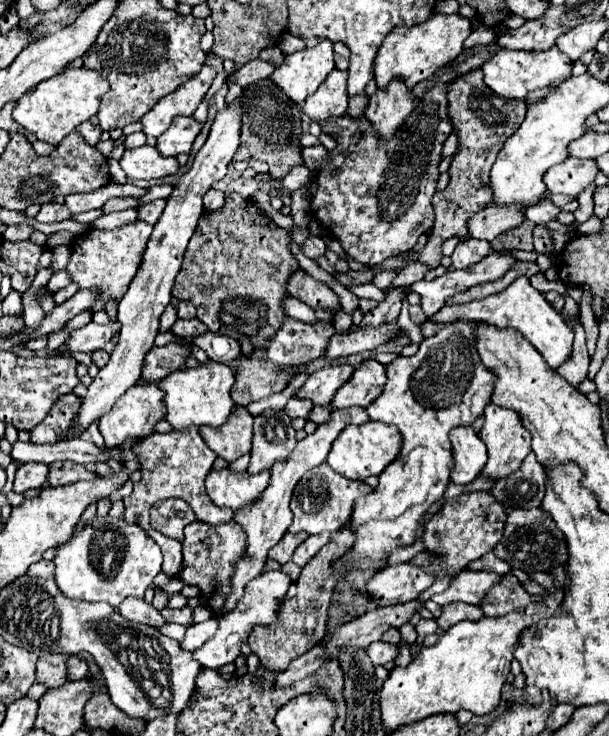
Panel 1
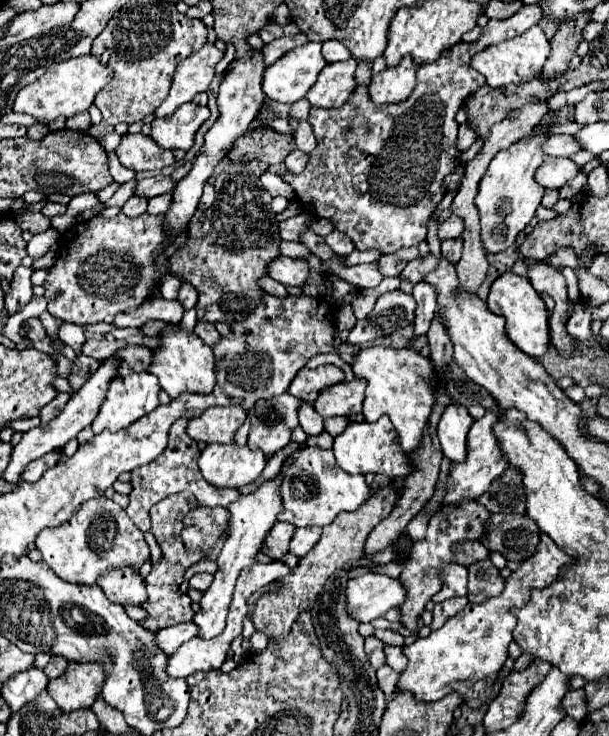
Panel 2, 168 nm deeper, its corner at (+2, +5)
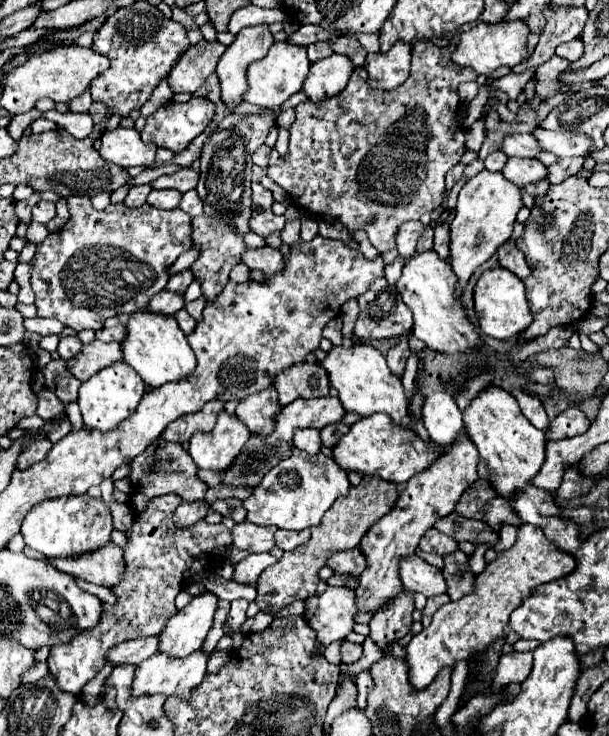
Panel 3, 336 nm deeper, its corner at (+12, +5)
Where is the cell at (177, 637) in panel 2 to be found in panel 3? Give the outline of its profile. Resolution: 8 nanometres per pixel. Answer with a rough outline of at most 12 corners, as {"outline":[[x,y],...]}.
{"outline":[[140,637],[108,651],[112,665],[138,665],[158,649],[158,637]]}

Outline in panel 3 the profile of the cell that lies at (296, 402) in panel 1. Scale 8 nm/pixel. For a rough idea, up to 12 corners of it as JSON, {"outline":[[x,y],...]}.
{"outline":[[300,429],[294,445],[310,455],[322,449],[320,431]]}

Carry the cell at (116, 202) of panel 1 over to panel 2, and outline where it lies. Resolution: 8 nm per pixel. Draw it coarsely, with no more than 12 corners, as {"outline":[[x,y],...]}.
{"outline":[[164,175],[138,181],[134,197],[156,197],[176,187]]}

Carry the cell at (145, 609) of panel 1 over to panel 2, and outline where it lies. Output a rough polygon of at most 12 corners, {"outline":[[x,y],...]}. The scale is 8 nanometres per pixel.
{"outline":[[116,569],[98,579],[118,605],[142,607],[144,581],[132,569]]}

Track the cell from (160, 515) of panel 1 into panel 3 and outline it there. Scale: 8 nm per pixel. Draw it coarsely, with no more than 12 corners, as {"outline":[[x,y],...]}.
{"outline":[[178,495],[134,517],[100,625],[50,649],[80,695],[110,647],[158,635],[184,573],[232,545],[224,523],[176,527]]}

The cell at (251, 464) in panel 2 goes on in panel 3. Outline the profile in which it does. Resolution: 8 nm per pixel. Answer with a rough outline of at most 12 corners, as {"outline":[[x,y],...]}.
{"outline":[[222,411],[208,435],[192,435],[188,453],[200,469],[224,473],[248,437]]}

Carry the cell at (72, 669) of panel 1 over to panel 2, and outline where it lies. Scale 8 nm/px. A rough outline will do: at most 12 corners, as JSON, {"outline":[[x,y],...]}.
{"outline":[[54,655],[46,665],[46,677],[54,679],[68,667],[68,659]]}

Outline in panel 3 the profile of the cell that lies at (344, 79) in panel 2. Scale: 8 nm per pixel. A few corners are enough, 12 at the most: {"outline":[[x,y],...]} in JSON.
{"outline":[[334,53],[312,63],[302,91],[320,103],[346,87],[352,61]]}

